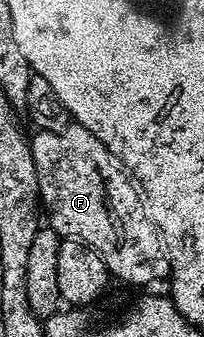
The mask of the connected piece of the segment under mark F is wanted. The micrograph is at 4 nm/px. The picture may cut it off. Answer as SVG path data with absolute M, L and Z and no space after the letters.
M72 124L61 128L61 132L45 132L35 130L30 135L31 155L37 168L37 184L39 197L45 218L49 221L50 229L59 233L60 239L72 238L97 252L101 260L105 260L107 271L112 279L120 278L131 286L147 286L150 282L159 282L171 273L171 265L163 242L159 239L159 231L149 217L148 207L141 197L134 181L126 170L111 155L109 148L93 136L86 128Z

